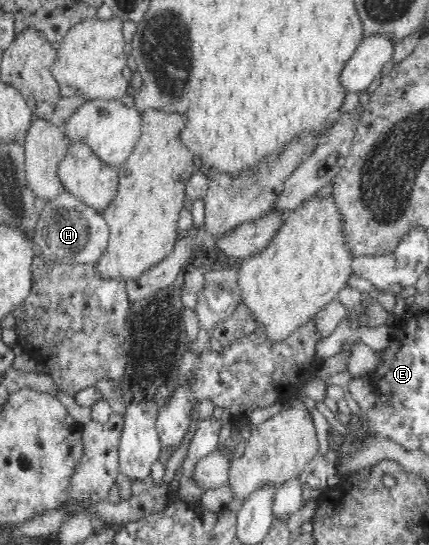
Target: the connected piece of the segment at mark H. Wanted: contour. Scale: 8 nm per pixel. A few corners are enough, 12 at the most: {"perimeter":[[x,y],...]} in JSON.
{"perimeter":[[68,191],[47,201],[39,257],[95,263],[108,252],[103,212]]}

